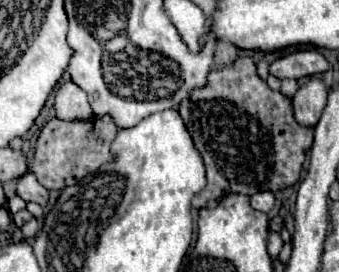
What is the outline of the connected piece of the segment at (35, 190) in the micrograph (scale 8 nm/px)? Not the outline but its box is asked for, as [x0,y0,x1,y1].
[16,172,48,206]

